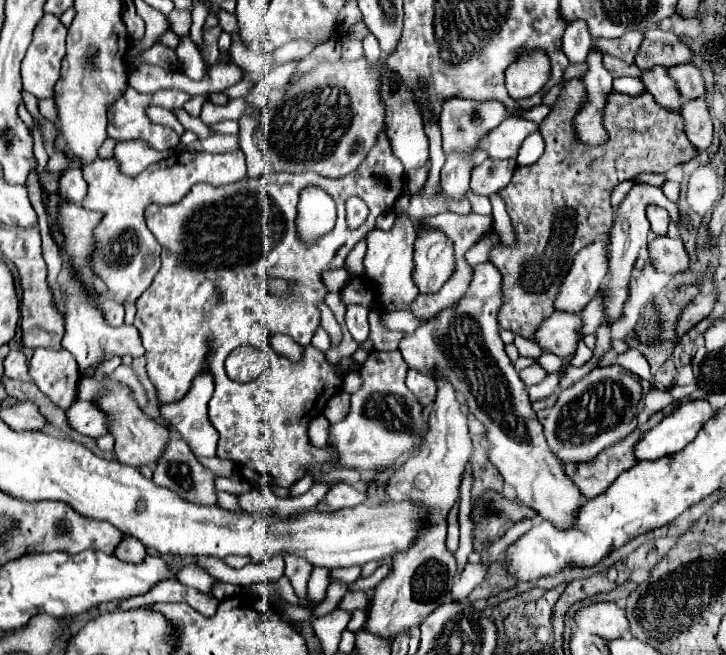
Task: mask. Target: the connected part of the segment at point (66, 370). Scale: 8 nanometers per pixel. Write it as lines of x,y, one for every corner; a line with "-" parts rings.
34,350
30,360
30,376
40,392
44,392
62,410
76,400
80,372
76,360
67,350

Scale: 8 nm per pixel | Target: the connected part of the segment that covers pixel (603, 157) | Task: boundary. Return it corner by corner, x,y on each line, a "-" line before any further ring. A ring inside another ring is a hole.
580,78
564,84
550,114
539,125
545,143
540,160
532,166
518,166
512,182
498,190
516,236
512,246
500,242
490,250
490,262
502,274
504,302
498,324
524,338
532,338
540,322
554,312
556,292
576,252
610,232
614,216
610,206
612,188
642,172
662,174
696,156
694,146
684,134
680,114
658,106
648,92
640,96
612,92
604,110
604,128
610,132
608,142
596,148
580,144
574,138
572,118
584,98
586,90

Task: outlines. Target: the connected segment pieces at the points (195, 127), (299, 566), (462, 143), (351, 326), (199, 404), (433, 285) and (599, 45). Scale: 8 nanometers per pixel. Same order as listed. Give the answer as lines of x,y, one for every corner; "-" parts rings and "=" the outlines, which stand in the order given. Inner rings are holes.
174,110
174,116
180,120
180,124
186,128
186,130
192,130
192,132
196,132
198,134
198,138
206,138
206,136
210,136
210,130
206,128
206,124
200,120
200,118
194,118
194,116
190,116
186,110
=
284,556
286,560
286,578
290,580
298,600
308,598
308,578
312,574
312,566
298,556
=
450,98
442,106
440,114
440,130
442,130
442,142
444,142
444,154
446,154
446,164
442,168
442,188
448,196
452,198
464,198
464,190
468,190
470,184
470,174
474,170
474,152
478,148
478,142
500,126
506,118
516,116
516,110
508,110
502,102
498,100
470,100
470,98
=
348,304
346,306
346,326
352,334
352,338
360,344
368,338
370,334
370,326
368,326
368,312
370,308
368,306
362,306
362,304
=
208,372
202,373
194,380
190,392
180,402
172,402
168,406
162,406
160,412
162,412
162,418
172,426
172,430
178,432
182,436
182,440
188,442
190,450
196,456
216,456
218,434
208,418
208,402
212,397
212,390
214,390
214,380
208,376
=
440,232
420,234
414,244
414,264
414,282
420,292
438,292
454,270
452,244
=
634,30
634,32
622,34
620,38
596,38
594,46
602,54
610,54
610,56
616,56
616,58
632,64
640,42
642,42
642,34

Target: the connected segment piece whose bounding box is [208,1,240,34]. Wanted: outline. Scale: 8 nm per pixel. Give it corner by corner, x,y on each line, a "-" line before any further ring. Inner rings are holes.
209,2
210,13
215,13
218,17
219,24
222,29
228,32
229,34
240,33
238,28
238,21
235,14
230,14
225,10
222,10
218,5

